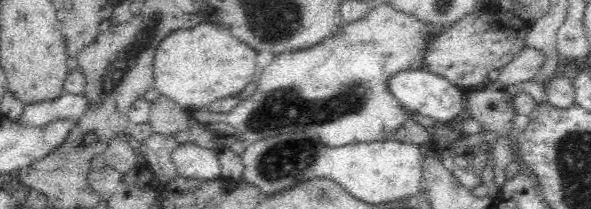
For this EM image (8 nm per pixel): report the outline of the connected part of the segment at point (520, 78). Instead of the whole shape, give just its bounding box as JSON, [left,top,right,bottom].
[499,46,546,87]

